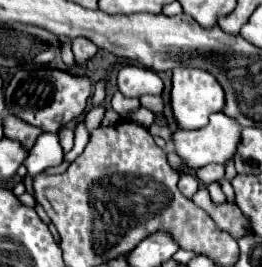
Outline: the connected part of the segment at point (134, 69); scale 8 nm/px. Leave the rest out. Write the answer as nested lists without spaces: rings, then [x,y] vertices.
[[[125,64],[119,70],[119,90],[125,96],[143,96],[143,94],[155,94],[159,96],[163,92],[163,78],[145,66],[139,64]]]

